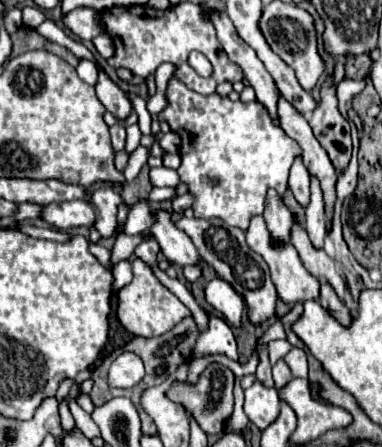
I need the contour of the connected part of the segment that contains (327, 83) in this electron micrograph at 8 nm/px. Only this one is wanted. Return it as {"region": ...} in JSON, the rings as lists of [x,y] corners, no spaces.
{"region":[[[328,76],[320,88],[320,102],[310,118],[310,128],[322,148],[328,152],[332,164],[336,168],[346,168],[350,160],[352,140],[350,140],[350,124],[338,110],[336,98],[336,82],[334,76]]]}

